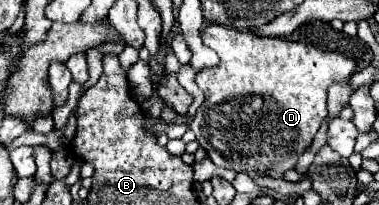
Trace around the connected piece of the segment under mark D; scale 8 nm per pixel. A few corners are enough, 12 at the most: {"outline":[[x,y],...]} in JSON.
{"outline":[[209,24],[191,130],[209,158],[283,174],[355,60]]}

